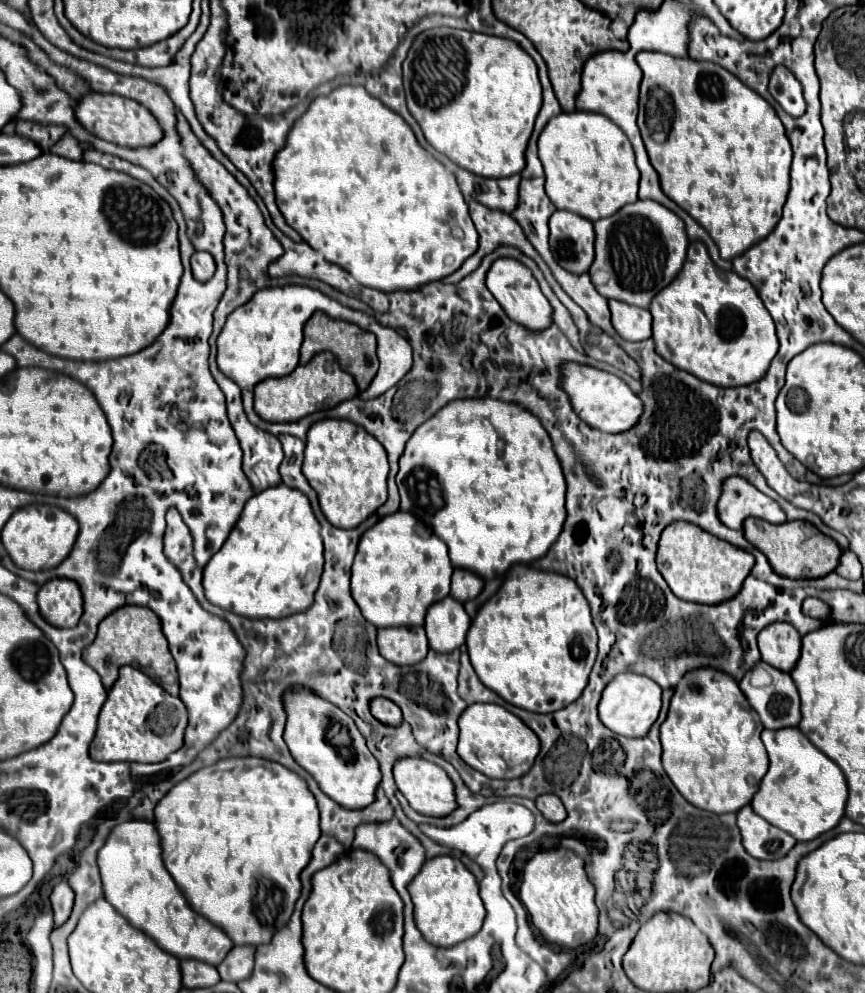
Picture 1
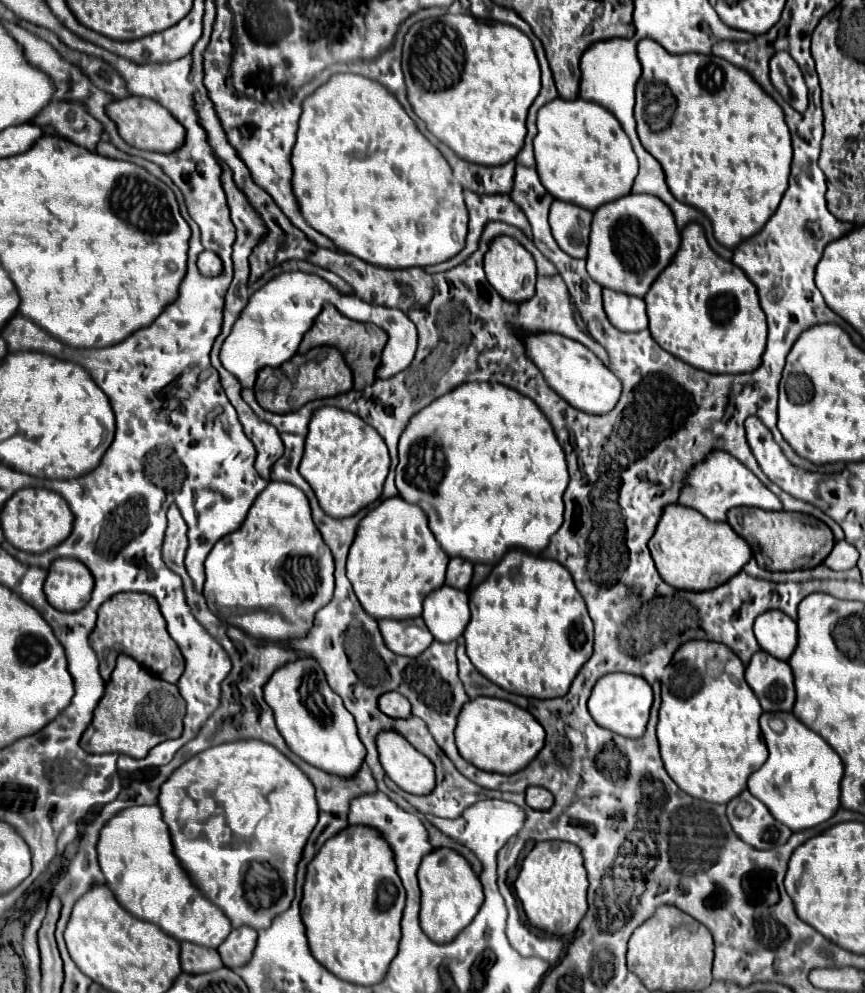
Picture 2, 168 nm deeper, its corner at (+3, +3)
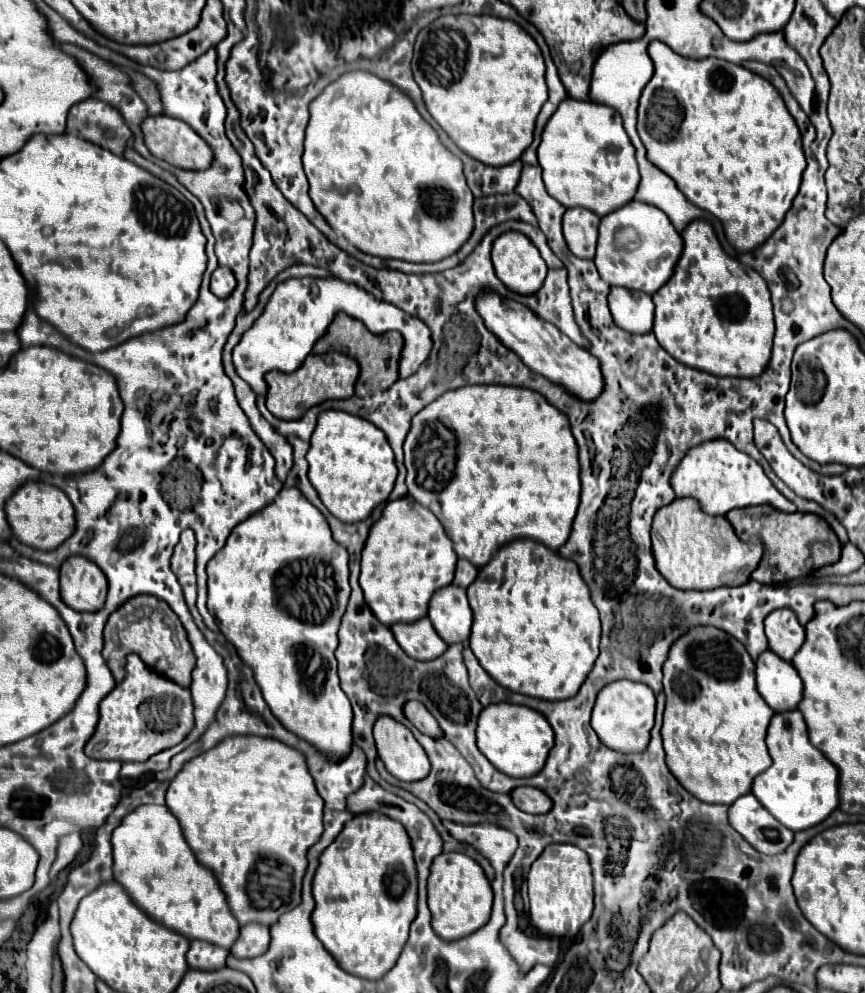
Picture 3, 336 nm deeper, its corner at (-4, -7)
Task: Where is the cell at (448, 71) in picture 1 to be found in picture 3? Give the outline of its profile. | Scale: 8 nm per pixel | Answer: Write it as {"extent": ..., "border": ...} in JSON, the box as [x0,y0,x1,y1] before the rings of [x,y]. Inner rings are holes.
{"extent":[412,14,548,166],"border":[[[448,14],[420,30],[412,58],[414,80],[418,82],[432,118],[446,130],[456,146],[488,166],[512,164],[532,144],[536,116],[548,100],[544,80],[544,58],[532,36],[512,20],[496,16]]]}

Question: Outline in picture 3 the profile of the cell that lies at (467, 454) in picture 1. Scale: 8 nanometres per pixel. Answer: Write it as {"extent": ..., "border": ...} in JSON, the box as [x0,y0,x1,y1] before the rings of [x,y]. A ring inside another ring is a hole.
{"extent":[404,384,580,566],"border":[[[474,384],[474,386],[464,386],[456,388],[450,392],[444,392],[440,398],[430,402],[426,408],[422,408],[414,418],[410,432],[404,440],[404,456],[406,456],[406,486],[412,498],[416,498],[422,506],[428,506],[436,518],[440,518],[448,538],[454,542],[454,550],[460,558],[470,560],[474,566],[484,566],[492,554],[516,540],[516,538],[532,538],[536,542],[542,542],[544,546],[558,550],[570,536],[572,530],[572,520],[576,516],[576,508],[580,502],[580,464],[578,464],[578,444],[570,432],[570,422],[568,416],[552,406],[542,394],[530,390],[530,388],[520,388],[520,386],[500,386],[500,384]]]}

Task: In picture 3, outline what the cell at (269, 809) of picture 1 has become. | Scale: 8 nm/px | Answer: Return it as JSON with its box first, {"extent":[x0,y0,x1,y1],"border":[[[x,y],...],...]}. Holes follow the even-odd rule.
{"extent":[166,736,324,926],"border":[[[228,736],[222,742],[218,742],[212,750],[206,750],[198,756],[194,756],[192,760],[188,760],[182,770],[172,778],[168,792],[166,792],[166,806],[172,810],[172,814],[180,820],[184,836],[190,844],[190,848],[196,852],[196,858],[208,866],[218,882],[222,892],[228,898],[228,904],[232,908],[232,914],[238,918],[240,926],[248,924],[248,922],[260,922],[266,926],[272,926],[282,914],[286,914],[288,910],[292,910],[294,906],[300,904],[300,890],[302,890],[302,876],[306,872],[306,852],[312,844],[318,842],[318,838],[322,836],[322,808],[324,808],[324,800],[320,798],[320,794],[316,792],[314,780],[306,768],[306,758],[294,750],[292,746],[282,744],[276,738],[262,738],[262,736]]]}

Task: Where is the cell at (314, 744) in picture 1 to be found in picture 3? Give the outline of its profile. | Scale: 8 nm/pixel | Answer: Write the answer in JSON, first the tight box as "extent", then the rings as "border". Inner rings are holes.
{"extent":[208,488,352,762],"border":[[[282,488],[280,494],[268,506],[264,506],[262,510],[258,510],[256,514],[252,514],[250,518],[240,522],[232,530],[232,534],[228,536],[226,546],[208,564],[208,610],[216,618],[216,622],[220,626],[220,632],[236,648],[242,662],[252,668],[254,678],[256,678],[256,682],[258,682],[258,686],[260,686],[260,690],[264,694],[264,700],[270,706],[272,714],[290,732],[304,738],[306,742],[312,742],[312,746],[316,746],[332,762],[336,762],[340,756],[346,756],[350,752],[350,744],[352,744],[352,706],[350,706],[348,696],[340,688],[340,678],[338,678],[338,668],[336,668],[336,658],[334,658],[334,650],[338,648],[340,620],[342,620],[342,616],[346,612],[348,598],[350,598],[348,576],[350,576],[350,568],[348,568],[348,552],[346,552],[346,548],[332,538],[332,530],[330,530],[326,518],[322,516],[322,512],[316,506],[312,506],[298,488]]]}

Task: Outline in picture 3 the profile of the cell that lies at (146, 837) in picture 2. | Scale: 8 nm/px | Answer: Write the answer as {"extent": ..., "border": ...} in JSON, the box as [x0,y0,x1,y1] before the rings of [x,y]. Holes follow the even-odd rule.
{"extent":[112,804,240,950],"border":[[[142,804],[124,820],[120,826],[112,832],[112,848],[114,848],[114,880],[124,886],[128,896],[156,922],[168,926],[170,930],[190,938],[190,940],[206,940],[216,946],[222,946],[226,950],[232,948],[232,944],[238,938],[240,924],[230,912],[230,906],[226,902],[224,892],[218,886],[218,880],[210,868],[200,864],[188,846],[178,818],[170,812],[168,806],[158,804]]]}

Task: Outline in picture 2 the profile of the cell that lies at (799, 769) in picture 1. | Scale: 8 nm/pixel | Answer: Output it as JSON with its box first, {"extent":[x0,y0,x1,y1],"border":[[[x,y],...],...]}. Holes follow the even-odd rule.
{"extent":[749,712,843,830],"border":[[[789,712],[773,714],[785,722],[783,732],[773,732],[769,728],[771,714],[761,716],[761,732],[769,748],[767,762],[749,776],[749,792],[761,800],[773,818],[781,824],[797,830],[813,828],[829,820],[839,808],[839,784],[843,778],[843,762],[837,752],[803,722],[799,722]]]}

